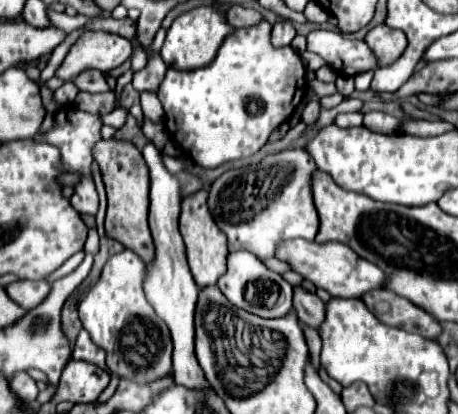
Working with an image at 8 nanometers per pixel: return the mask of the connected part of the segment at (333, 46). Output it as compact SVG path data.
M315 29L307 35L307 51L317 53L339 75L355 77L365 71L377 71L375 53L361 39L349 39L339 31Z

